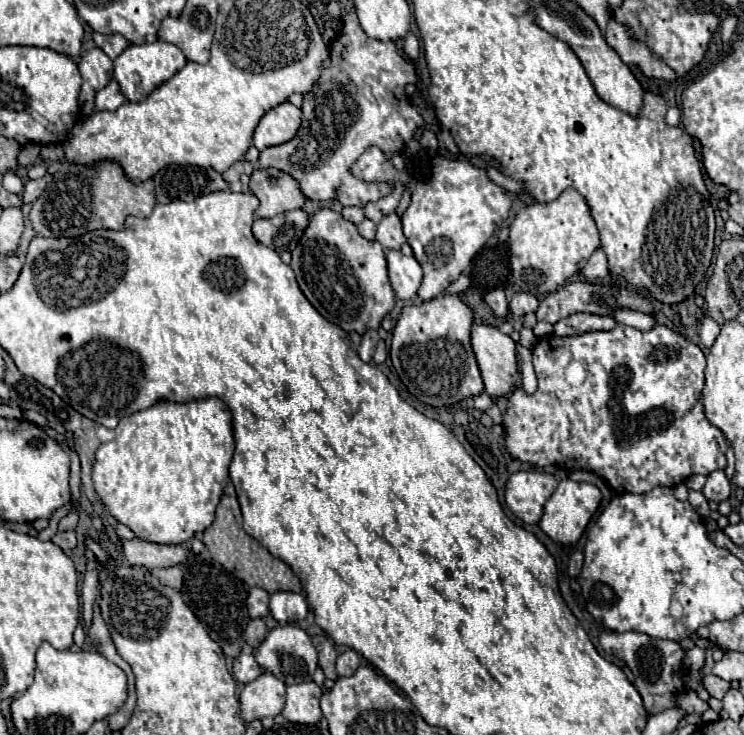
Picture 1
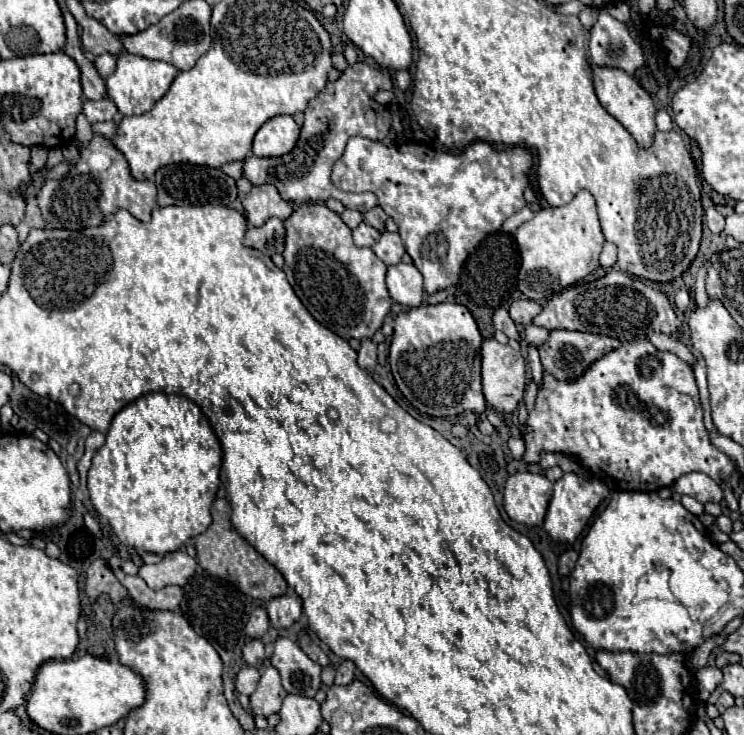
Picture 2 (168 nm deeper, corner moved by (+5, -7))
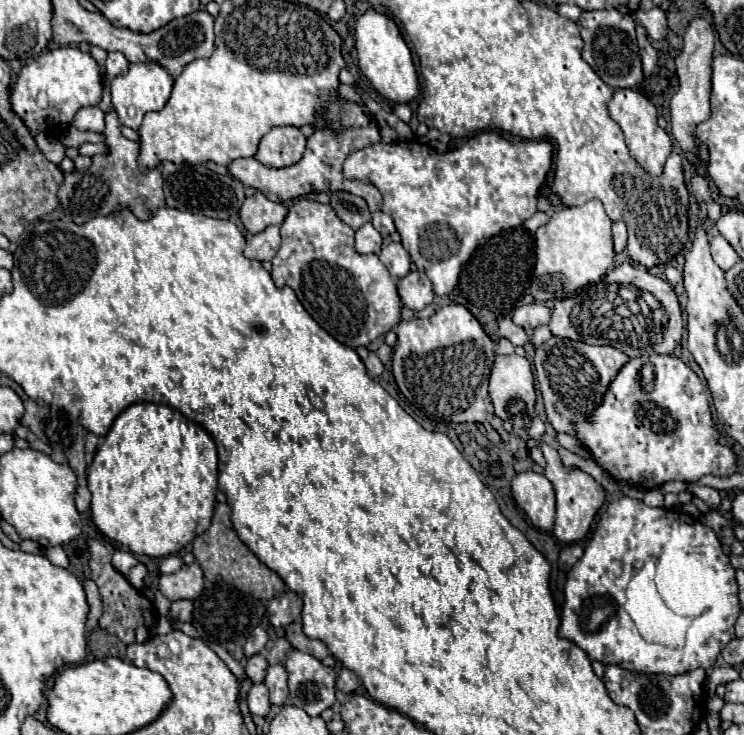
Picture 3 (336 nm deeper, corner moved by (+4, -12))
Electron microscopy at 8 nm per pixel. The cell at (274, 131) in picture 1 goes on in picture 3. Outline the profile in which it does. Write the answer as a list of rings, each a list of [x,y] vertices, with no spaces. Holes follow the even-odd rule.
[[[295,126],[273,128],[261,138],[255,158],[271,168],[285,168],[301,160],[305,152],[305,136]]]

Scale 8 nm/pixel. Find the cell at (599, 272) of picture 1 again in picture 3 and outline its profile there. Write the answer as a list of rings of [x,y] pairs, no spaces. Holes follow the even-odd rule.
[[[613,222],[613,242],[615,242],[615,252],[623,252],[627,246],[627,226],[625,222]]]

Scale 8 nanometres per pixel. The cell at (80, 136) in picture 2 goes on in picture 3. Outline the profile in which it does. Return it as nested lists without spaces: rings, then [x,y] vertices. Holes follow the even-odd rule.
[[[113,110],[107,114],[105,122],[105,144],[109,146],[109,152],[103,156],[93,156],[93,164],[85,172],[65,174],[65,184],[59,188],[61,208],[77,224],[83,224],[95,216],[113,214],[121,208],[129,208],[139,220],[149,220],[155,210],[165,206],[161,172],[159,168],[153,168],[149,172],[139,170],[139,142],[131,142],[119,132],[119,120]]]

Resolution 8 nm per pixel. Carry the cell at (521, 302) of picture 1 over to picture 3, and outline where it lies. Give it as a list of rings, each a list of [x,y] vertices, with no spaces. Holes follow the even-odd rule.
[[[534,302],[527,306],[519,306],[513,312],[513,322],[521,328],[525,328],[529,334],[533,328],[541,326],[541,324],[549,324],[551,320],[551,308],[543,302]]]

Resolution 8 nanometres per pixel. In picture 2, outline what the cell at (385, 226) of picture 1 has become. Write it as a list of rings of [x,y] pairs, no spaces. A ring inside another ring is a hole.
[[[384,231],[384,233],[380,235],[380,239],[374,243],[372,251],[374,251],[374,253],[378,255],[378,259],[382,259],[386,265],[396,265],[396,263],[400,263],[402,255],[406,253],[400,235],[398,235],[398,233],[388,233],[388,231]]]

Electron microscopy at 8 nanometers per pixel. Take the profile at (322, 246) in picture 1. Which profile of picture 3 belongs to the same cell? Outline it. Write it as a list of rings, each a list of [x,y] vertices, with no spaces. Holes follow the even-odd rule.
[[[299,198],[285,216],[281,224],[281,246],[273,258],[273,282],[277,288],[289,286],[297,294],[303,308],[313,316],[313,320],[327,330],[335,340],[349,348],[367,346],[379,336],[385,336],[401,320],[401,298],[397,294],[397,282],[389,276],[389,270],[381,264],[377,254],[359,254],[353,242],[355,232],[343,224],[329,204],[319,204],[315,200]]]

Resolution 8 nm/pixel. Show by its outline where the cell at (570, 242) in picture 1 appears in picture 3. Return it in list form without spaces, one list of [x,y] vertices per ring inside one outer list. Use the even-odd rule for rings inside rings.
[[[599,200],[555,212],[549,224],[535,232],[535,270],[531,294],[535,300],[561,300],[587,284],[599,282],[615,260],[611,220]]]

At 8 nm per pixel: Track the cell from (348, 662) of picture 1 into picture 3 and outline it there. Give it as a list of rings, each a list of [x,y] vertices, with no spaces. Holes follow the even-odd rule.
[[[343,668],[343,670],[339,672],[339,676],[337,676],[337,688],[339,688],[343,694],[353,694],[353,692],[359,688],[359,684],[361,684],[359,676],[353,674],[353,672],[347,670],[347,668]]]

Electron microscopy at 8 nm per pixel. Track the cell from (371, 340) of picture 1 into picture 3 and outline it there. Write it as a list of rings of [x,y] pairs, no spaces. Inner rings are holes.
[[[369,352],[367,360],[365,360],[365,368],[367,368],[367,374],[369,374],[371,378],[375,378],[375,380],[383,374],[383,364],[381,364],[381,360],[377,358],[375,352]]]

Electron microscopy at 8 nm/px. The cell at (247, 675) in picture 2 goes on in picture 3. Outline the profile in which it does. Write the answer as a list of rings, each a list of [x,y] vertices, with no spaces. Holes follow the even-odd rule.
[[[253,684],[249,694],[247,694],[247,706],[253,716],[267,716],[271,710],[269,704],[269,690],[265,684]]]

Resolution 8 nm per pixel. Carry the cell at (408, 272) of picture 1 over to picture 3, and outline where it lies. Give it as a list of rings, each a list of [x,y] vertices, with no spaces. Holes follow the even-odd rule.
[[[409,272],[399,280],[399,296],[403,304],[411,310],[423,310],[433,302],[433,284],[423,272]]]

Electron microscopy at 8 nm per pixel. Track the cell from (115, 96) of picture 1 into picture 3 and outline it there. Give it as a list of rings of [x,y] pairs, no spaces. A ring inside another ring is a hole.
[[[89,106],[89,108],[81,108],[73,122],[71,122],[77,130],[85,132],[85,130],[91,130],[91,132],[103,132],[105,130],[105,114],[97,108],[97,106]]]

